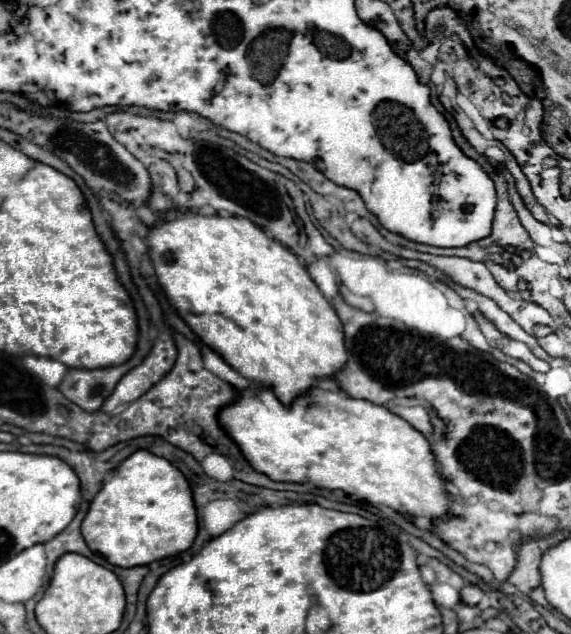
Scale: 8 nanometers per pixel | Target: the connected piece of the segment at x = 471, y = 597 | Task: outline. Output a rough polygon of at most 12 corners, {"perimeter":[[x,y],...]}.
{"perimeter":[[466,584],[460,590],[462,602],[472,604],[480,602],[482,592],[474,584]]}

